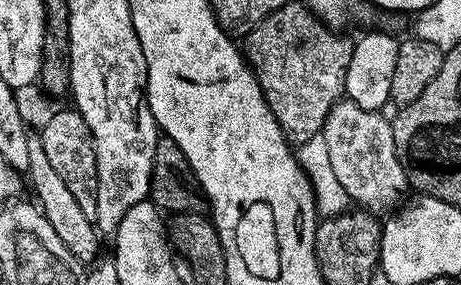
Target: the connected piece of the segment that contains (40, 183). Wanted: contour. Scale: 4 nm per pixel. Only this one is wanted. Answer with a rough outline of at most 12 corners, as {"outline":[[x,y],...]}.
{"outline":[[39,132],[27,139],[27,178],[44,217],[85,265],[101,254],[93,220],[50,164]]}

